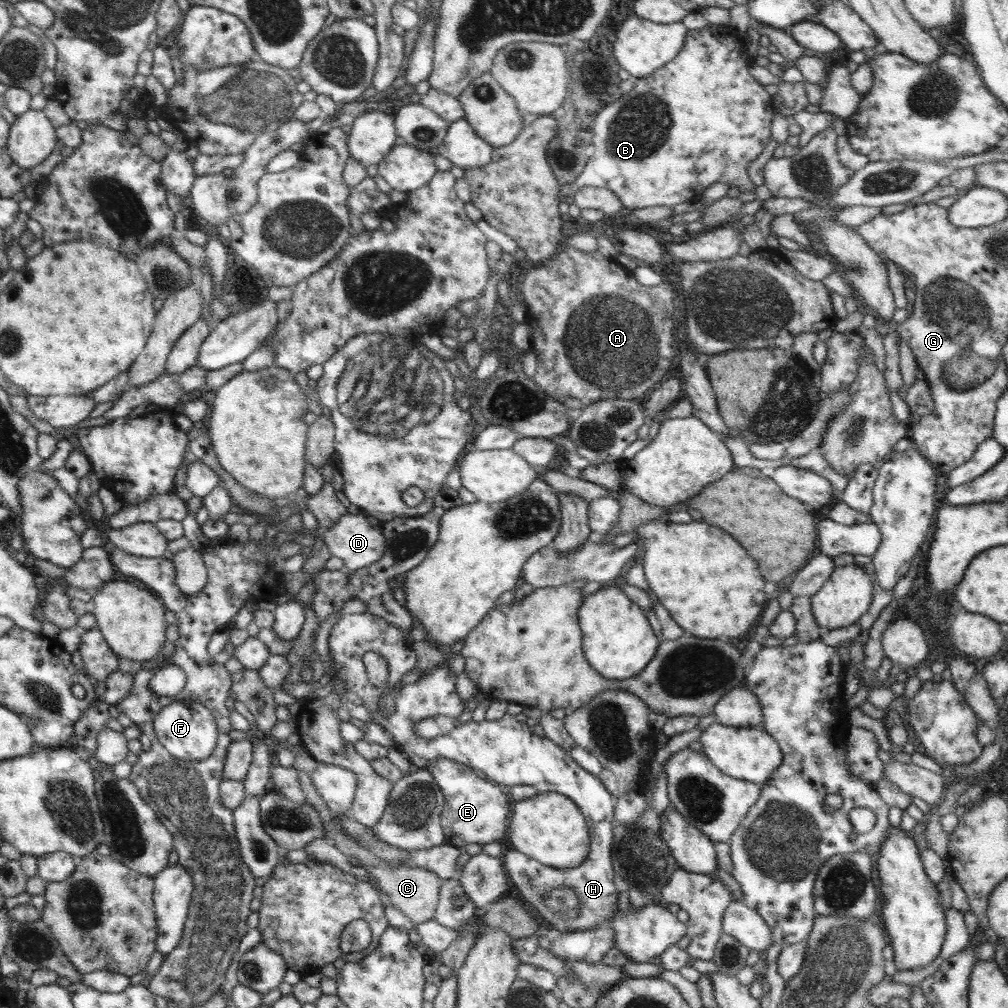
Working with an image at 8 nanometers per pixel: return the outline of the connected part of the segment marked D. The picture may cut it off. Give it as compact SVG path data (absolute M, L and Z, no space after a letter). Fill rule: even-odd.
M348 511L344 516L340 516L336 523L324 529L324 544L328 547L330 554L336 558L341 558L348 568L348 572L363 569L377 562L382 558L386 545L384 535L379 527L372 527L366 520L362 512Z

